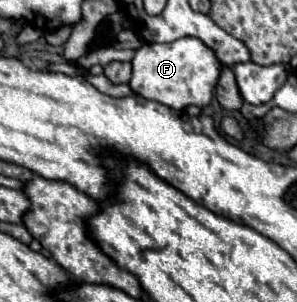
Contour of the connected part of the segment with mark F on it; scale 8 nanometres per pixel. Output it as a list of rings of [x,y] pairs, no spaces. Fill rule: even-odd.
[[[180,38],[170,44],[144,44],[132,58],[130,88],[134,94],[156,100],[172,110],[184,110],[188,106],[206,106],[212,98],[212,90],[218,82],[222,64],[214,52],[198,38]]]

